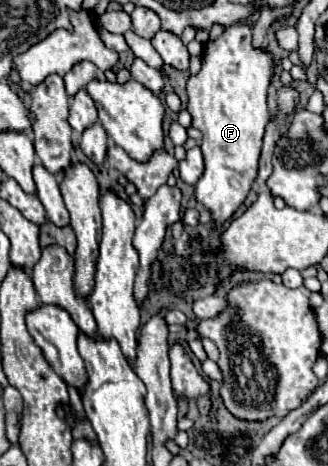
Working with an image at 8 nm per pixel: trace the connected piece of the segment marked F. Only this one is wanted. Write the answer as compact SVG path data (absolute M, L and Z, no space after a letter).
M238 23L228 27L218 39L204 45L202 53L202 69L198 75L190 75L186 83L188 91L188 113L192 115L192 125L204 133L202 137L202 153L204 153L204 165L206 171L200 177L196 187L196 199L206 209L212 211L212 217L218 223L224 223L232 217L232 213L242 205L246 199L256 173L258 173L258 157L262 149L262 137L264 129L270 121L268 111L268 85L274 71L274 59L272 53L266 49L256 49L252 45L252 25L250 23Z

